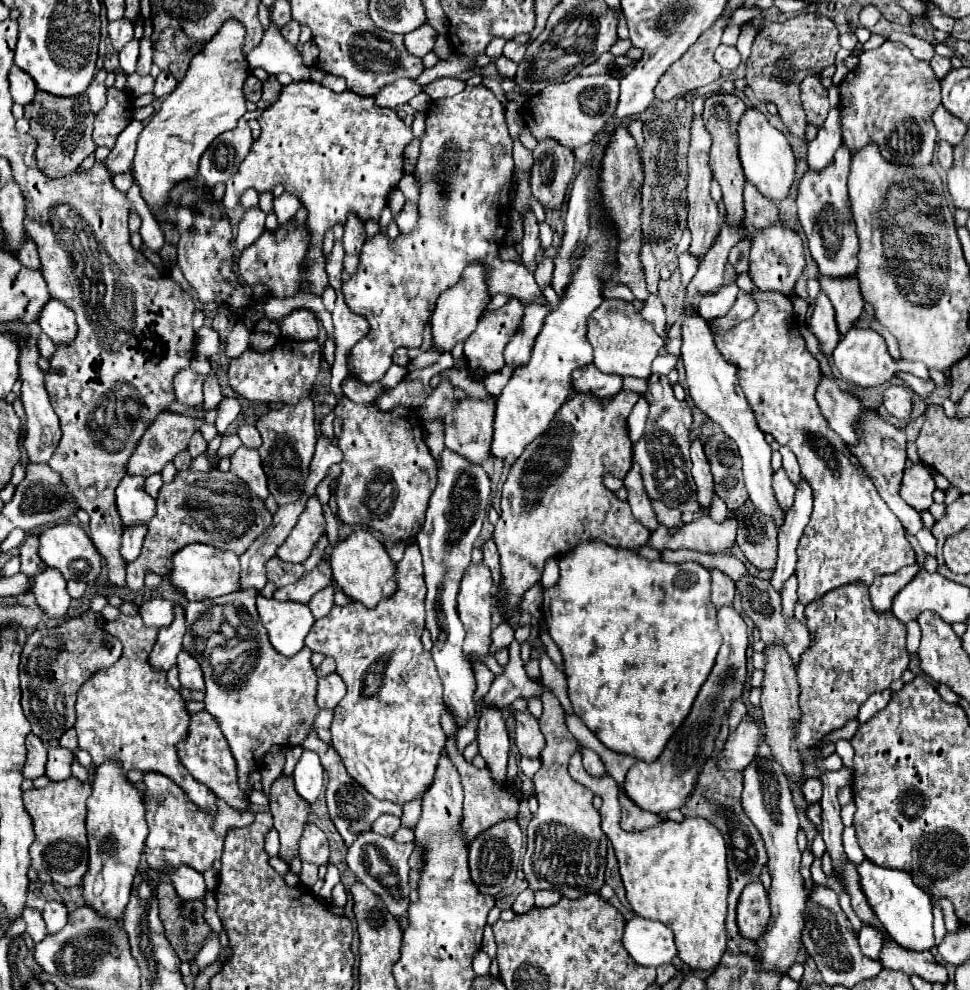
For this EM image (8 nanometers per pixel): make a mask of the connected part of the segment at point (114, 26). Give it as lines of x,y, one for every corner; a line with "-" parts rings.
125,18
111,22
109,24
109,38
111,38
113,48
119,52
129,40
133,40
133,24

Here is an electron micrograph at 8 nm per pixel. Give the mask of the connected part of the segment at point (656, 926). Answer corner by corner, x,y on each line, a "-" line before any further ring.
633,916
625,922
621,942
629,956
641,966
657,968
661,964
669,964
677,956
673,932
665,924
645,920
641,916

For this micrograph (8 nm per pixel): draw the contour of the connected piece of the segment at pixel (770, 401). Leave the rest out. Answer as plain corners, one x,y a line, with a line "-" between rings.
755,292
753,300
757,302
757,312
745,320
733,326
733,330
727,330
727,334
717,334
715,344
723,358
737,366
737,380
741,390
745,392
745,398
755,414
755,422
761,432
771,434
779,444
787,446
799,460
801,476
809,482
813,490
813,512
811,520
803,530
803,536
799,540
797,548
797,578
799,578
799,602
809,604
819,600
823,594
827,594
833,588
839,588
843,584
863,580
867,586
873,582
873,578
883,574
893,574
903,566
909,566
917,562
917,556
911,548
911,544
905,540
905,528
901,526
899,518
881,502
881,496
877,494
873,480
867,478
865,470
853,460
849,450
845,448
845,442
829,428
825,422
813,392
821,378
819,362
807,352
805,340
801,338
797,330
797,322
791,316
793,304
783,294
769,294
769,292

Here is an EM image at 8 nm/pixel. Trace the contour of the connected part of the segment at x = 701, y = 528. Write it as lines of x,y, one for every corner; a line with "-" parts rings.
703,514
691,524
679,528
675,536
669,536
669,530
665,526
659,526
655,532
651,532
649,544
657,550
687,548
705,554
717,554
735,544
735,534
737,534
737,520
733,514
723,524
717,524
711,520
709,514

